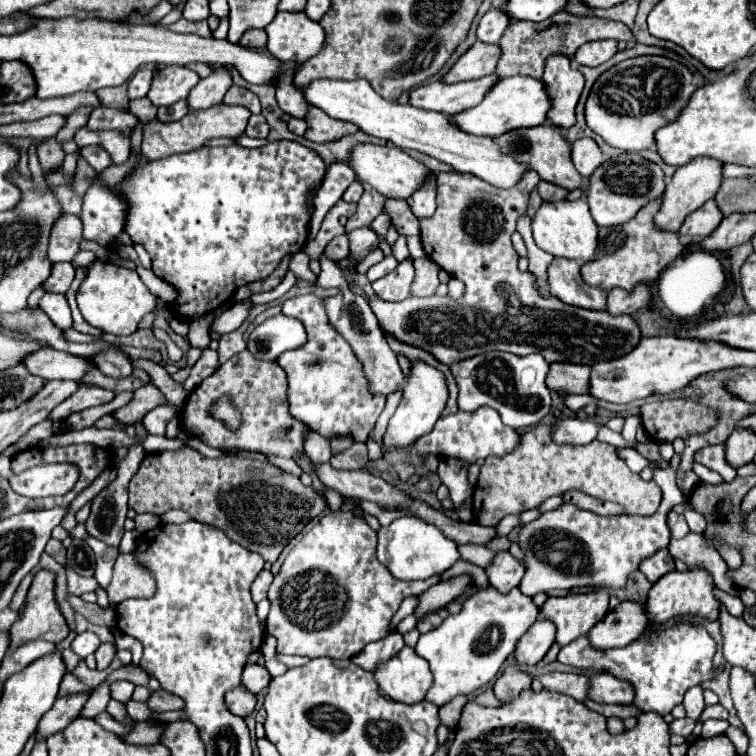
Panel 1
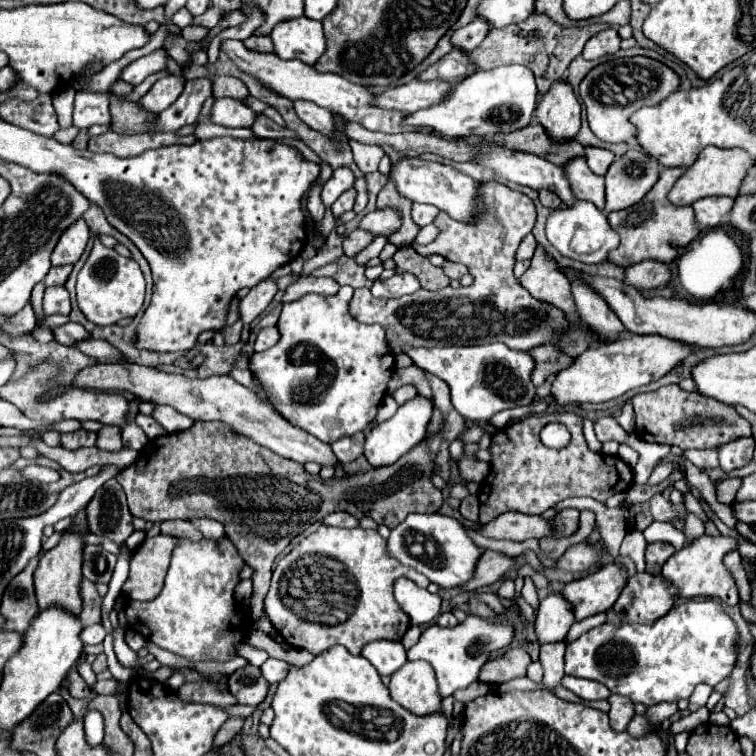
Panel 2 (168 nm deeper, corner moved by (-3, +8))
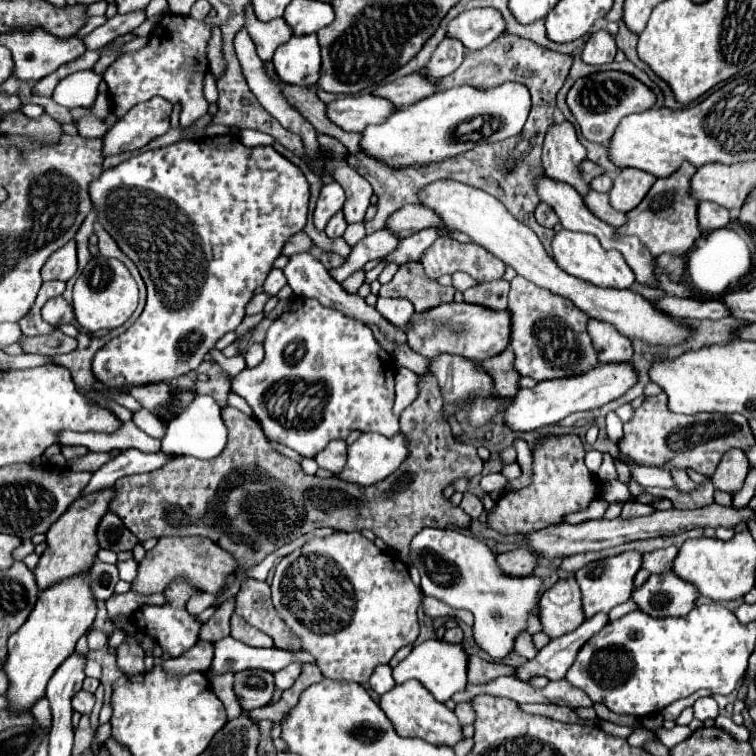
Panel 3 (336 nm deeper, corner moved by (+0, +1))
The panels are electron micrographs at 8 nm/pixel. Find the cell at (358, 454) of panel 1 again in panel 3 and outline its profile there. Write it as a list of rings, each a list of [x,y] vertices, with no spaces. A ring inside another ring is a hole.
[[[336,439],[336,441],[328,443],[328,447],[324,451],[320,451],[314,459],[316,459],[318,467],[328,469],[332,473],[340,473],[346,465],[346,441]]]

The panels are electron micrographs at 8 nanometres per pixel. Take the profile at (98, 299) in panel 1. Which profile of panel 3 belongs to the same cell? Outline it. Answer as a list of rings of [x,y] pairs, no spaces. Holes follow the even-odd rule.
[[[96,257],[96,259],[90,259],[90,263],[80,273],[80,277],[74,285],[72,305],[74,305],[76,321],[88,333],[94,333],[100,329],[116,329],[136,311],[138,287],[122,261]]]

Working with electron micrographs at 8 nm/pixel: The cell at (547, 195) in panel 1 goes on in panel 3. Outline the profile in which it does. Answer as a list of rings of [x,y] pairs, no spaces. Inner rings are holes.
[[[540,203],[540,205],[536,207],[536,221],[538,221],[542,227],[552,229],[552,227],[558,223],[558,215],[554,213],[552,207],[548,207],[546,203]]]

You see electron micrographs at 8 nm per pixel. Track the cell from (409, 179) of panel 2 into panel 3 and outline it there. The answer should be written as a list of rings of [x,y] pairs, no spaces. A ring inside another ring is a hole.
[[[438,181],[438,183],[424,187],[420,191],[420,199],[422,199],[422,205],[436,211],[440,215],[440,219],[444,223],[448,223],[448,227],[466,233],[474,243],[486,247],[492,255],[496,255],[506,265],[516,269],[518,275],[536,283],[538,287],[544,287],[548,291],[554,291],[556,295],[570,299],[576,307],[580,307],[580,311],[584,311],[592,319],[612,323],[622,335],[626,335],[630,339],[636,337],[636,339],[642,339],[642,341],[654,343],[654,345],[682,343],[690,335],[688,325],[676,323],[670,315],[658,311],[650,301],[646,301],[638,293],[632,293],[630,289],[602,289],[592,283],[580,281],[580,279],[568,275],[566,271],[560,271],[558,263],[546,253],[540,239],[524,223],[516,221],[508,213],[508,209],[496,197],[488,195],[486,191],[474,189],[474,187],[458,183],[458,181]]]

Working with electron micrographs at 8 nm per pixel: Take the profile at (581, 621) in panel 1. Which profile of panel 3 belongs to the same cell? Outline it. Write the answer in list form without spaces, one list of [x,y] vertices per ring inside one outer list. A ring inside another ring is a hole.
[[[624,551],[620,555],[600,559],[594,563],[588,563],[580,571],[576,571],[576,579],[582,589],[582,603],[584,603],[584,613],[586,617],[596,615],[598,611],[610,611],[612,607],[628,601],[634,591],[634,575],[642,567],[642,553],[638,551]]]

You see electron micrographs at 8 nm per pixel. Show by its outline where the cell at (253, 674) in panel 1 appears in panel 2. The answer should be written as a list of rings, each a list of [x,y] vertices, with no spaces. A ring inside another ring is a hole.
[[[269,658],[269,660],[261,666],[261,674],[263,674],[263,678],[265,678],[269,684],[279,684],[279,682],[287,676],[287,662]]]

